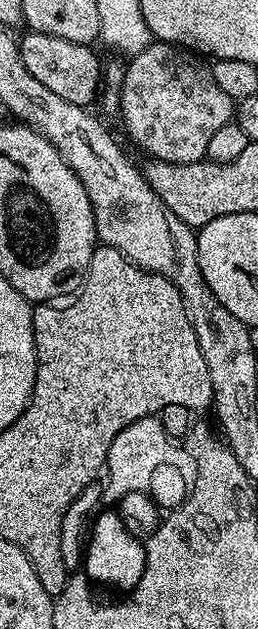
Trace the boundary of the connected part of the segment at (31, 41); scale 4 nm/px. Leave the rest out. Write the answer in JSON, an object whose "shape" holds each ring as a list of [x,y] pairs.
{"shape":[[[29,31],[25,36],[20,36],[19,46],[23,65],[27,65],[27,73],[31,73],[31,77],[36,77],[41,84],[47,85],[51,93],[63,97],[63,101],[88,108],[89,102],[98,98],[103,87],[103,63],[102,60],[97,60],[92,46],[72,43],[38,31]]]}

